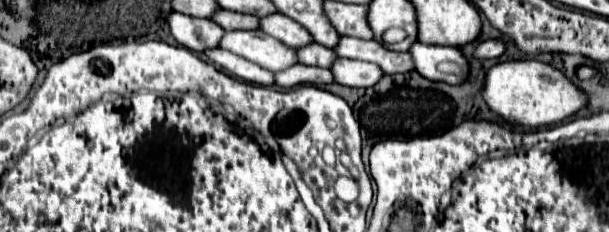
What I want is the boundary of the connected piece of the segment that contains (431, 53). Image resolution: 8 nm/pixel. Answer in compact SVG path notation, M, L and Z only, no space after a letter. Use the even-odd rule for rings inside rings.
M417 40L409 48L409 54L415 70L429 80L461 84L469 72L467 58L459 52L459 48L423 44Z

